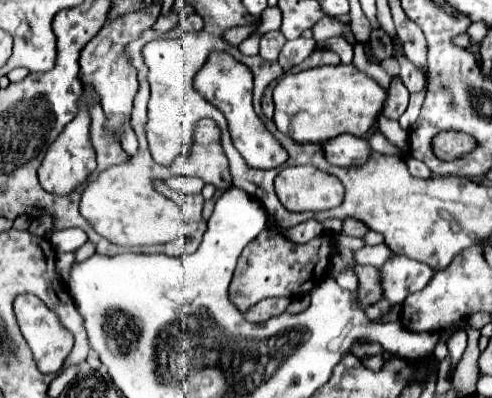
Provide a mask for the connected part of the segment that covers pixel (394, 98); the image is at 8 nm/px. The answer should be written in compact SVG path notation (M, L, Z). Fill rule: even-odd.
M395 77L391 81L391 87L387 91L389 91L389 95L387 95L387 103L385 103L385 117L399 119L399 115L407 109L409 91L405 89L405 85L401 83L399 77Z

